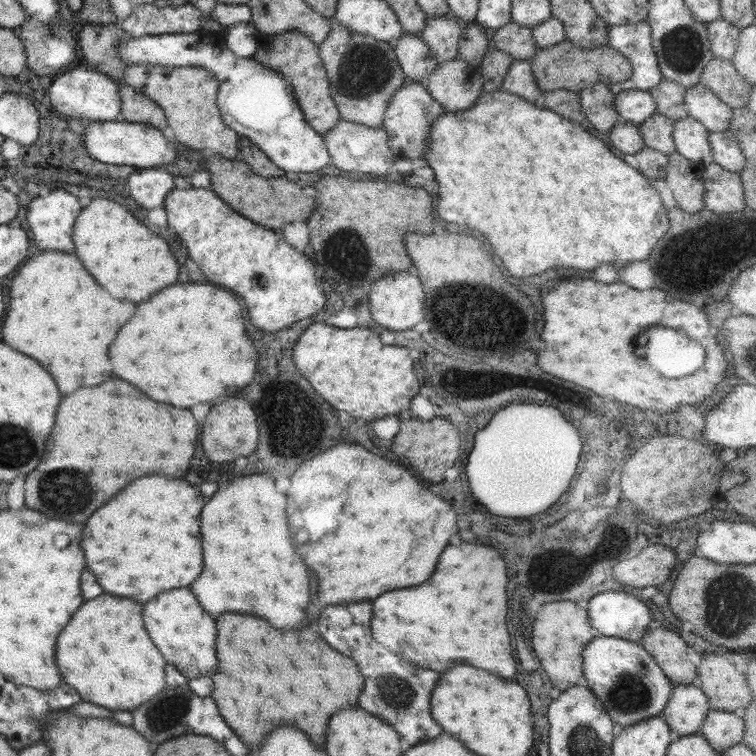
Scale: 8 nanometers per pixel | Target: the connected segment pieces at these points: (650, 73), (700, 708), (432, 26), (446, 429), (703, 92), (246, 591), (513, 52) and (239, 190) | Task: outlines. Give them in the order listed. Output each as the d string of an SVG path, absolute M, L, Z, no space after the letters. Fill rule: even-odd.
M646 21L610 26L607 36L608 45L620 52L632 66L631 78L609 86L614 95L629 89L648 91L659 83L662 74Z
M675 686L661 713L671 731L671 740L693 735L708 714L707 697L695 686Z
M450 17L427 18L419 36L427 44L437 63L453 60L458 56L458 42L462 28Z
M433 418L429 422L421 422L421 420L407 420L407 422L401 422L399 426L399 434L393 438L393 448L395 452L403 458L409 460L409 464L429 464L427 470L431 472L429 476L429 482L437 484L441 480L441 474L443 470L451 468L455 458L459 456L459 438L457 438L457 430L453 424L449 424L447 420L443 418Z
M703 85L684 87L684 90L683 100L688 116L697 119L708 133L728 130L732 117L730 106Z
M251 474L245 478L235 478L227 488L217 490L209 502L199 510L201 546L203 546L203 572L189 584L190 591L200 607L211 618L223 612L237 612L245 616L257 616L267 620L277 630L297 630L295 626L305 628L307 616L305 608L309 604L309 576L307 568L295 554L289 530L285 522L285 496L275 492L273 480Z
M511 20L498 28L492 39L497 50L509 53L517 61L530 60L539 49L535 45L530 28Z
M211 153L211 158L205 160L202 170L209 174L209 191L216 194L226 205L231 206L229 202L235 202L235 206L231 206L231 209L259 226L282 230L283 226L293 221L307 220L313 210L313 200L303 196L302 188L295 182L285 179L284 176L263 178L252 173L250 166L238 159L226 159L219 154ZM227 194L231 194L235 200L231 200ZM239 200L243 202L243 206L237 204ZM237 210L243 210L243 212L237 212Z

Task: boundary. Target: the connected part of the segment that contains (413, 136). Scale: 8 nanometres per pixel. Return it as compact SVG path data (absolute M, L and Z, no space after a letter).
M405 80L403 86L395 91L389 99L387 109L383 113L382 126L387 133L391 152L401 159L423 158L423 151L427 147L427 131L429 125L445 110L433 100L433 97L426 91L424 83L420 81Z

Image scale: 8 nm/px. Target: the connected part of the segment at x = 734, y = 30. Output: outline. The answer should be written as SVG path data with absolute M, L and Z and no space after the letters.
M717 18L705 25L712 55L715 58L731 60L737 46L739 28L721 18Z

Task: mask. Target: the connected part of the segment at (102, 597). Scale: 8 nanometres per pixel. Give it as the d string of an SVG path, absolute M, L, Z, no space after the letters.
M99 594L81 604L71 616L57 636L55 664L63 682L75 688L85 702L111 711L132 712L166 686L163 679L166 662L145 634L141 606L109 594Z

